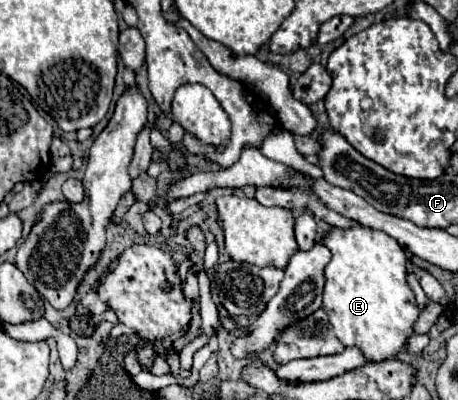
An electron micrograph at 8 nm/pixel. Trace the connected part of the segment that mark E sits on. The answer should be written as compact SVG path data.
M356 226L350 230L334 228L322 240L332 250L332 260L326 266L326 286L324 286L324 310L334 326L336 338L344 346L356 346L368 362L382 362L404 350L406 340L414 334L414 322L420 316L416 298L406 280L406 254L402 246L384 232Z

